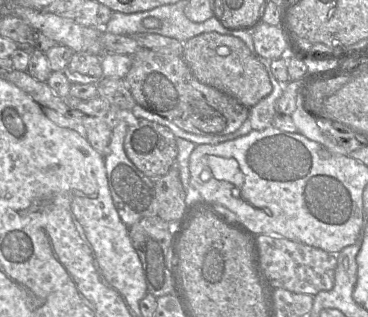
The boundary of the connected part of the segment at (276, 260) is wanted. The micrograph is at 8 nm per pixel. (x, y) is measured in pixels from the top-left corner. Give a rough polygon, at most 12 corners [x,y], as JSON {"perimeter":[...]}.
{"perimeter":[[257,235],[275,290],[315,296],[333,288],[337,254]]}

